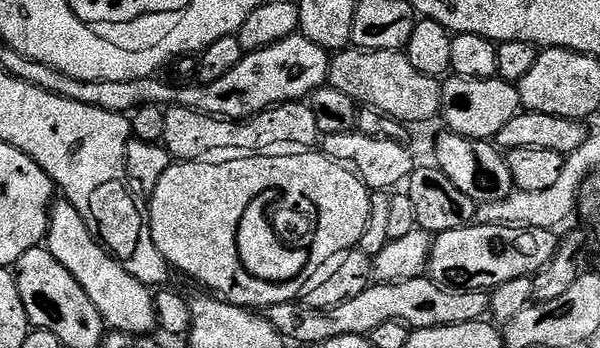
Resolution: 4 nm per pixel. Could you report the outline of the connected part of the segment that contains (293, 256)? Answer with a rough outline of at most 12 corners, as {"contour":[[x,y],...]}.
{"contour":[[273,198],[249,208],[237,234],[237,260],[253,276],[285,288],[313,258],[273,220]]}

